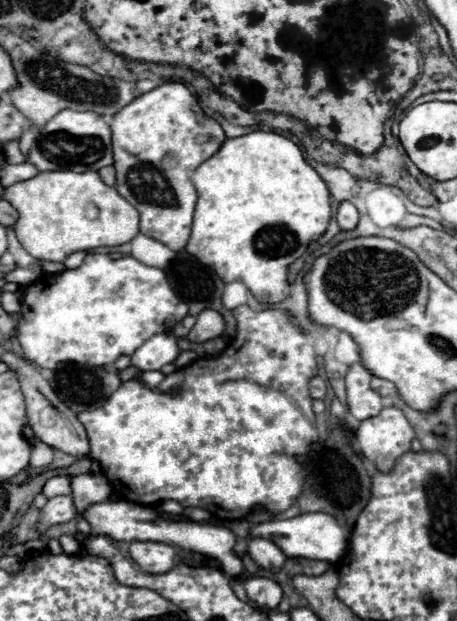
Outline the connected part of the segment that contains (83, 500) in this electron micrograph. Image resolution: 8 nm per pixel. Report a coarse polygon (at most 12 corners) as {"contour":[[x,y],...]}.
{"contour":[[104,474],[72,478],[78,514],[108,500],[112,486]]}

